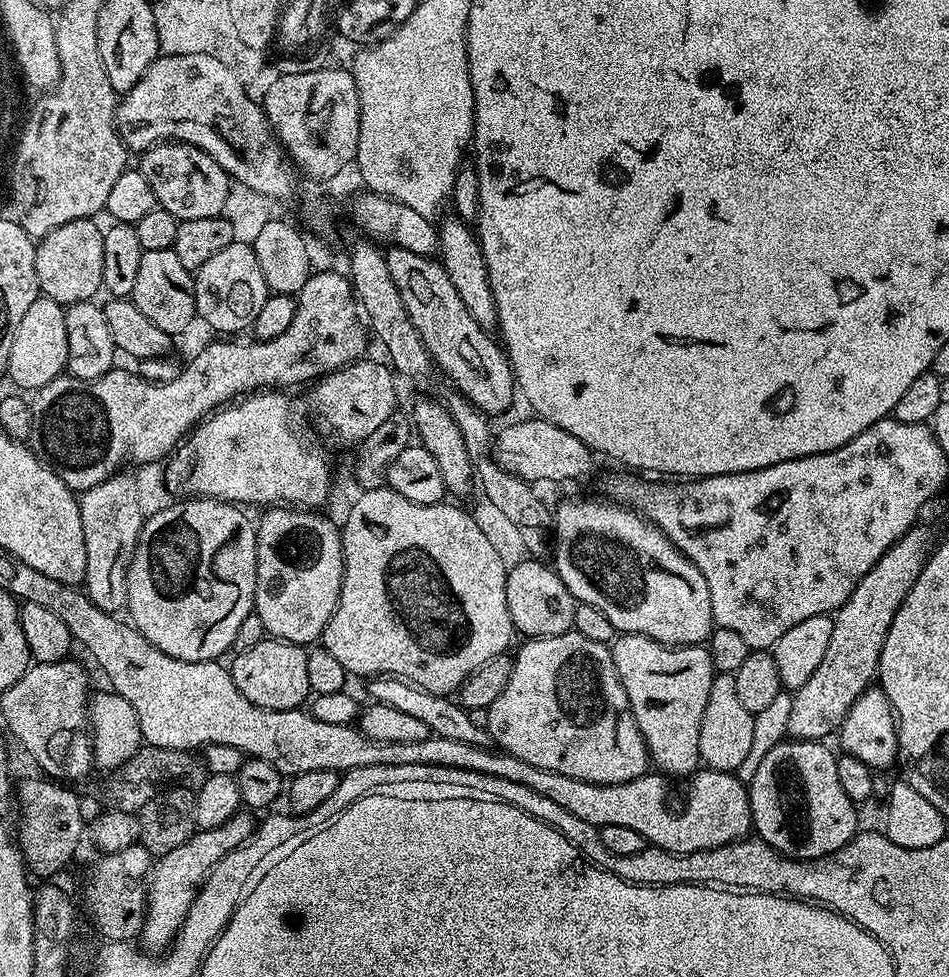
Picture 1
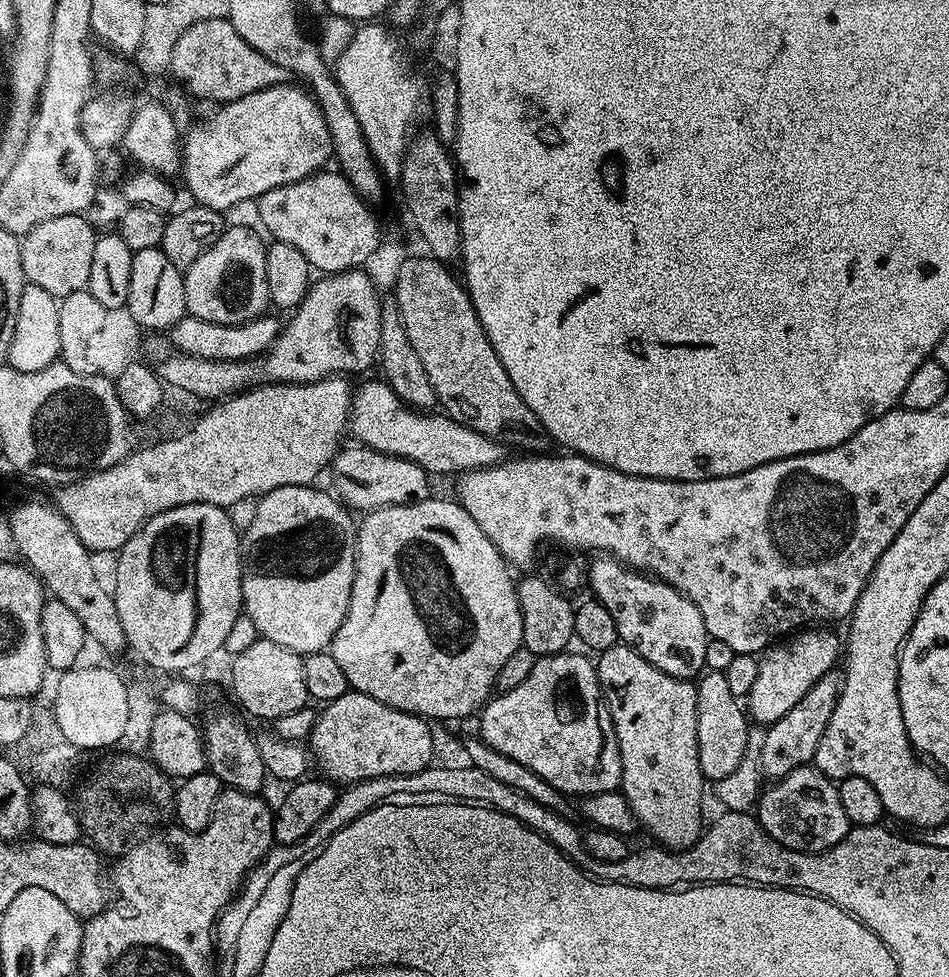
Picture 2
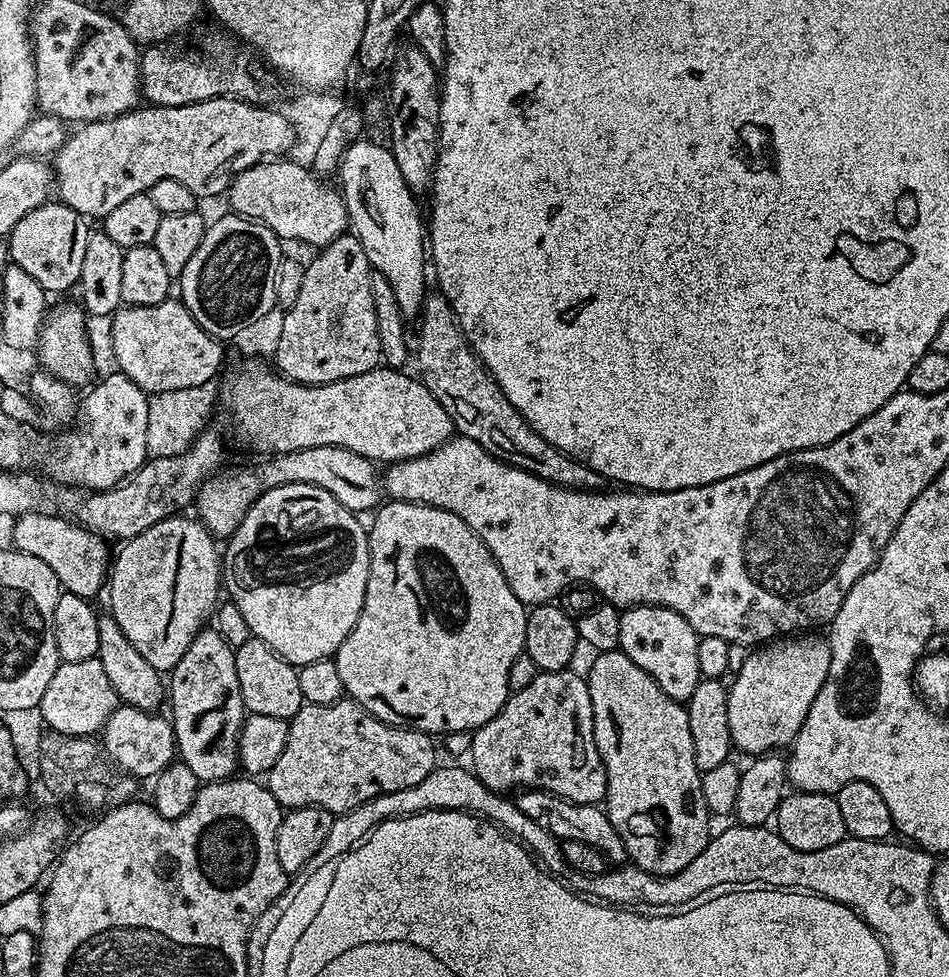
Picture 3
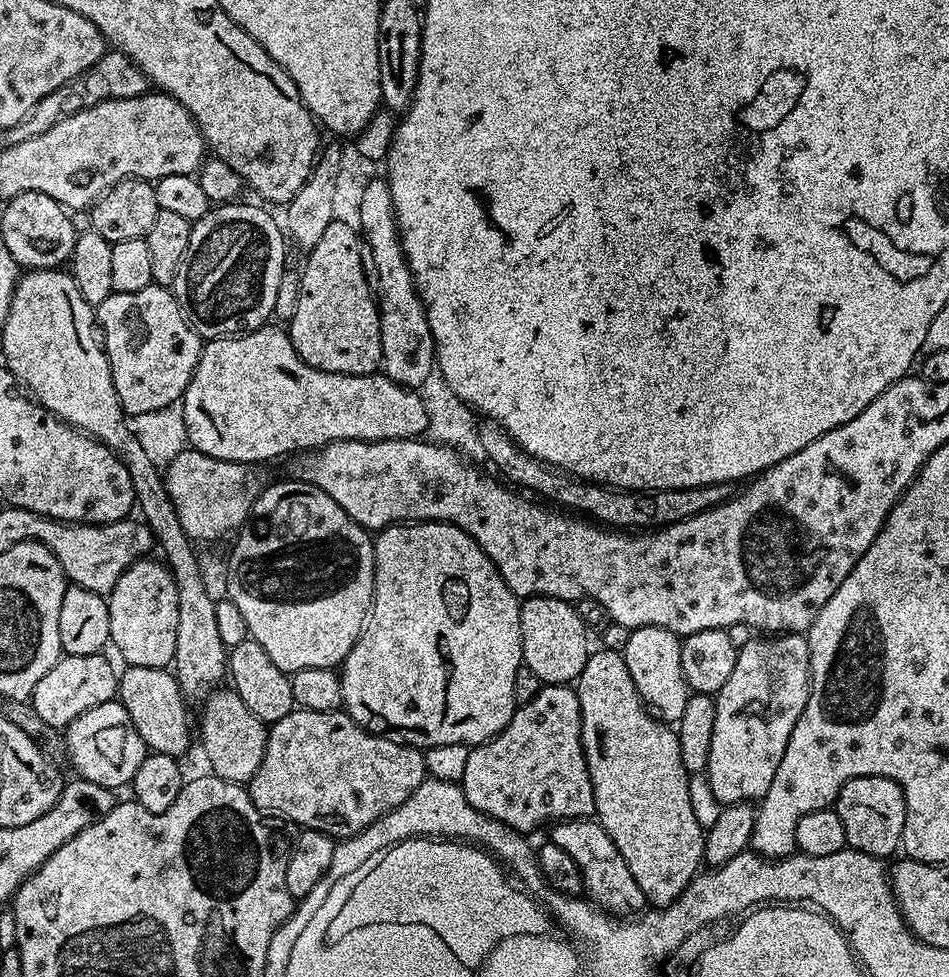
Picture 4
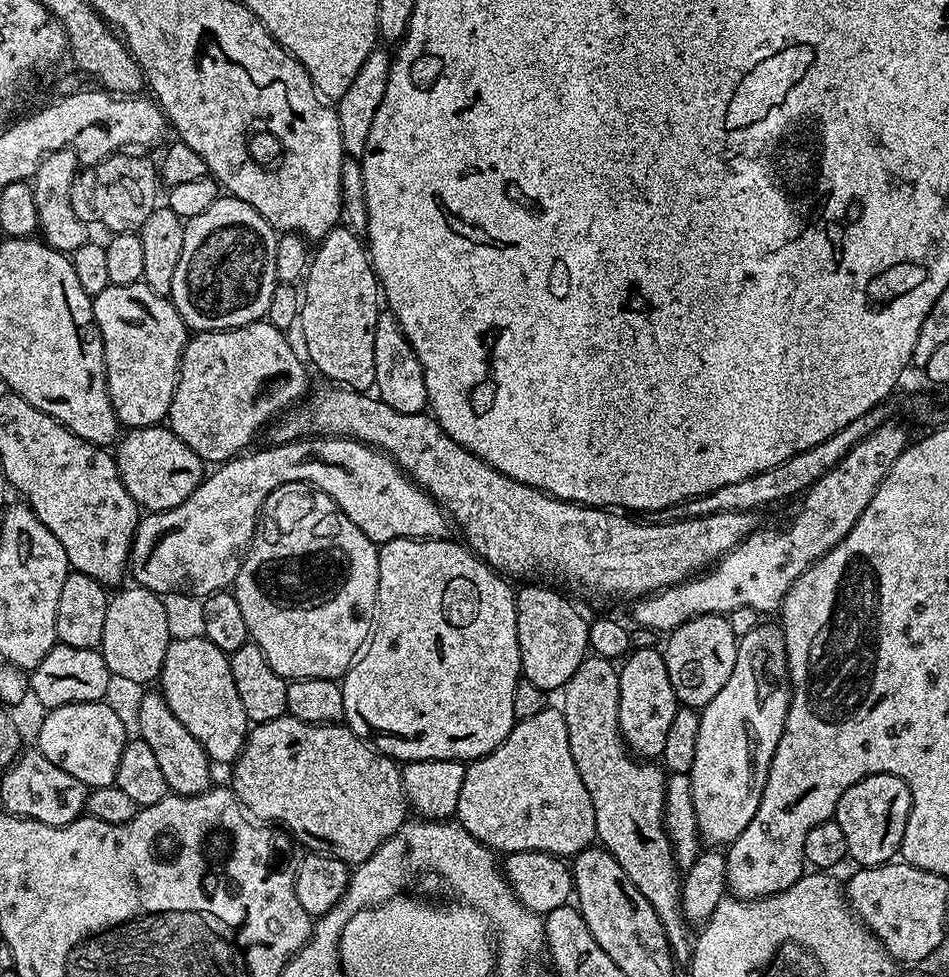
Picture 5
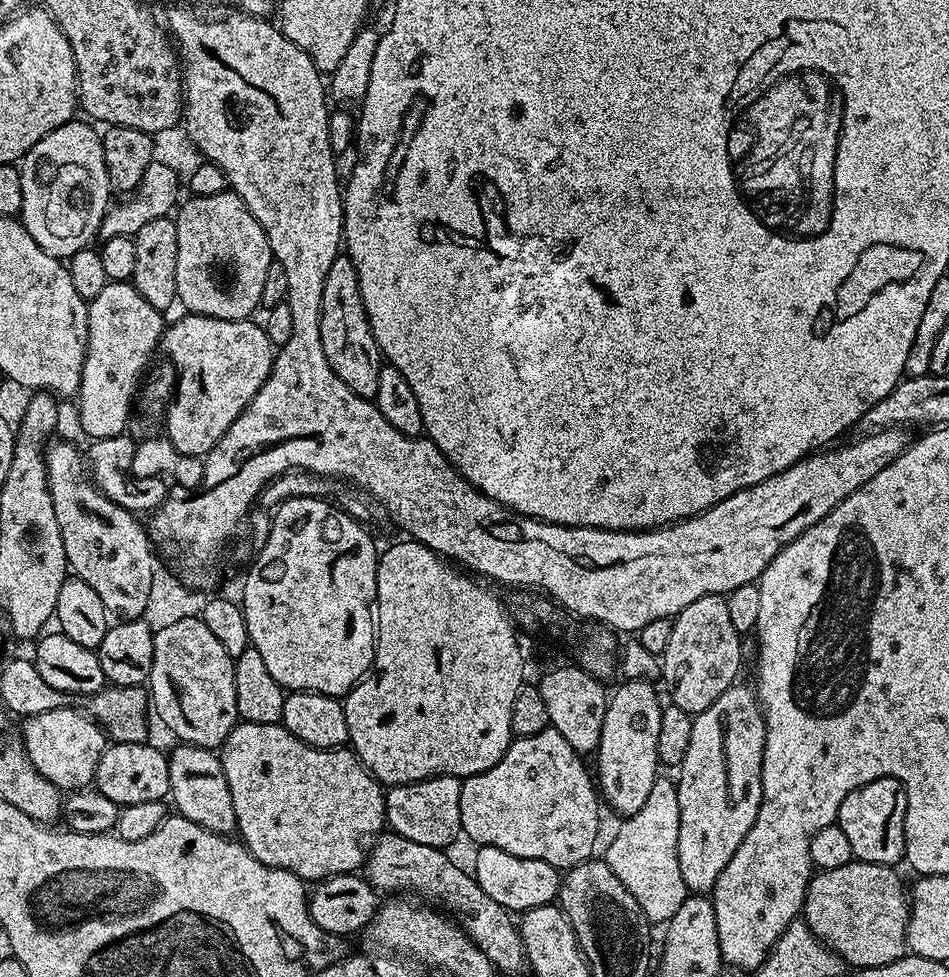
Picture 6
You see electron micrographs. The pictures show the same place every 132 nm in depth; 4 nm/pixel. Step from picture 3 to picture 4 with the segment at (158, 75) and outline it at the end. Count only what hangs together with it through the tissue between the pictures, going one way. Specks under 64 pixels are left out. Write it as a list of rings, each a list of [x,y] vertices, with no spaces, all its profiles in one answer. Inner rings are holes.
[[[115,50],[105,51],[104,56],[94,66],[90,66],[90,70],[86,70],[83,76],[74,78],[70,82],[58,86],[58,90],[46,94],[46,98],[42,98],[42,102],[38,102],[34,106],[34,110],[30,110],[30,114],[26,114],[26,118],[22,118],[22,122],[7,129],[3,133],[3,143],[5,145],[17,144],[26,138],[38,138],[38,134],[44,134],[46,130],[50,130],[50,126],[62,122],[62,118],[66,118],[70,114],[78,114],[78,110],[86,110],[98,102],[107,100],[138,98],[149,91],[149,88],[148,77],[130,57],[123,56]]]

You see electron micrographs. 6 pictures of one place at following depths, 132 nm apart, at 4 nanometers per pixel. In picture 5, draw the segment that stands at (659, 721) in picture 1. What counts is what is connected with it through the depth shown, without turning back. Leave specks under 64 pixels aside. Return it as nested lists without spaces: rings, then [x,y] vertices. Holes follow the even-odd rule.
[[[592,654],[564,684],[562,711],[566,718],[566,734],[570,734],[570,754],[574,754],[578,778],[582,778],[582,786],[586,786],[586,794],[590,794],[594,806],[596,840],[615,858],[618,866],[626,870],[626,878],[642,890],[642,898],[654,906],[654,914],[658,914],[662,926],[675,930],[682,924],[682,872],[672,850],[672,839],[664,826],[666,772],[659,763],[634,758],[624,743],[618,726],[619,677],[613,661]]]

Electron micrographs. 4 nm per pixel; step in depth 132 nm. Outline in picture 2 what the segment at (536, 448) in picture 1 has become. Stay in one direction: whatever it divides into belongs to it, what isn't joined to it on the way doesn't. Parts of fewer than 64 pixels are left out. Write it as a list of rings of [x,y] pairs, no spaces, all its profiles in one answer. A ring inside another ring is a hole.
[[[383,379],[368,380],[352,394],[350,432],[365,448],[373,448],[387,456],[397,456],[420,464],[430,474],[436,472],[473,472],[475,468],[489,468],[501,463],[506,456],[505,445],[478,434],[470,426],[447,414],[432,416],[427,411],[411,408]]]

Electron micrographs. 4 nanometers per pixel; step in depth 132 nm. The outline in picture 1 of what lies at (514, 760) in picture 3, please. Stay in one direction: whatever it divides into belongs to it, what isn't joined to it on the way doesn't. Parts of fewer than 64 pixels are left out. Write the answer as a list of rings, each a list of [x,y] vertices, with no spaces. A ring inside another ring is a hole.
[[[575,630],[554,637],[528,638],[523,643],[514,652],[506,690],[487,709],[487,730],[495,747],[514,754],[514,758],[522,758],[522,762],[530,762],[530,766],[554,770],[554,774],[566,774],[591,784],[621,784],[645,775],[650,768],[648,747],[634,722],[626,690],[614,670],[611,647],[590,642],[590,638],[582,638]]]

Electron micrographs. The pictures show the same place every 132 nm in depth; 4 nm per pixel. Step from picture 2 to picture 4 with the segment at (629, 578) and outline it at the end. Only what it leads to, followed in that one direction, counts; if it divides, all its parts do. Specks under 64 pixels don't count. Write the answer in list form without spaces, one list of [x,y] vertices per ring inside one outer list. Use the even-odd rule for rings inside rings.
[[[642,626],[631,629],[623,650],[624,661],[634,678],[634,690],[642,698],[644,707],[665,724],[675,725],[686,710],[690,689],[682,674],[681,637],[662,626]]]

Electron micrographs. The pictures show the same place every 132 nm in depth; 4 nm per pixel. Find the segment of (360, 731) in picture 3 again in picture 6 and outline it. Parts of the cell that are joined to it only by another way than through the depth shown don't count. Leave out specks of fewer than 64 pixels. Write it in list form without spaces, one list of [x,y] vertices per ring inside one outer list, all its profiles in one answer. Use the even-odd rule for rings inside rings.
[[[240,722],[220,745],[218,755],[234,802],[236,832],[248,852],[265,866],[290,870],[305,882],[347,876],[363,865],[369,848],[385,831],[385,789],[351,747],[315,748],[294,738],[283,723]]]

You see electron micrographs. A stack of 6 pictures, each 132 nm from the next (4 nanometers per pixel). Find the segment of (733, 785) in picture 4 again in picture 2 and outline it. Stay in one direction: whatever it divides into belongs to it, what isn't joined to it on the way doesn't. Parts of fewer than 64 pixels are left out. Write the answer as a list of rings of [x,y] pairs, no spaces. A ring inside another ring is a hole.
[[[805,627],[791,638],[769,647],[759,657],[758,678],[755,679],[754,686],[750,686],[746,697],[747,715],[757,725],[767,726],[778,722],[782,714],[788,713],[794,705],[802,702],[806,690],[810,690],[810,686],[818,682],[818,678],[822,678],[837,667],[842,656],[842,640],[828,628],[831,627]]]

